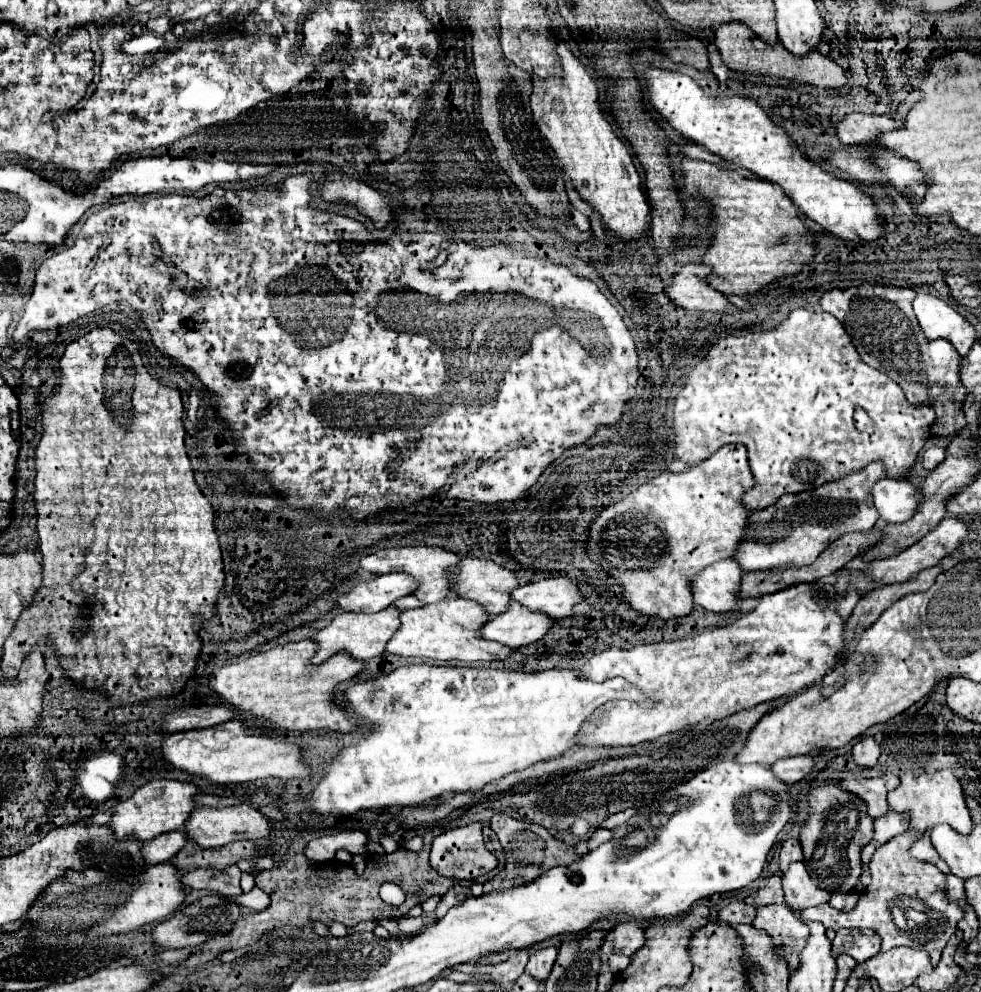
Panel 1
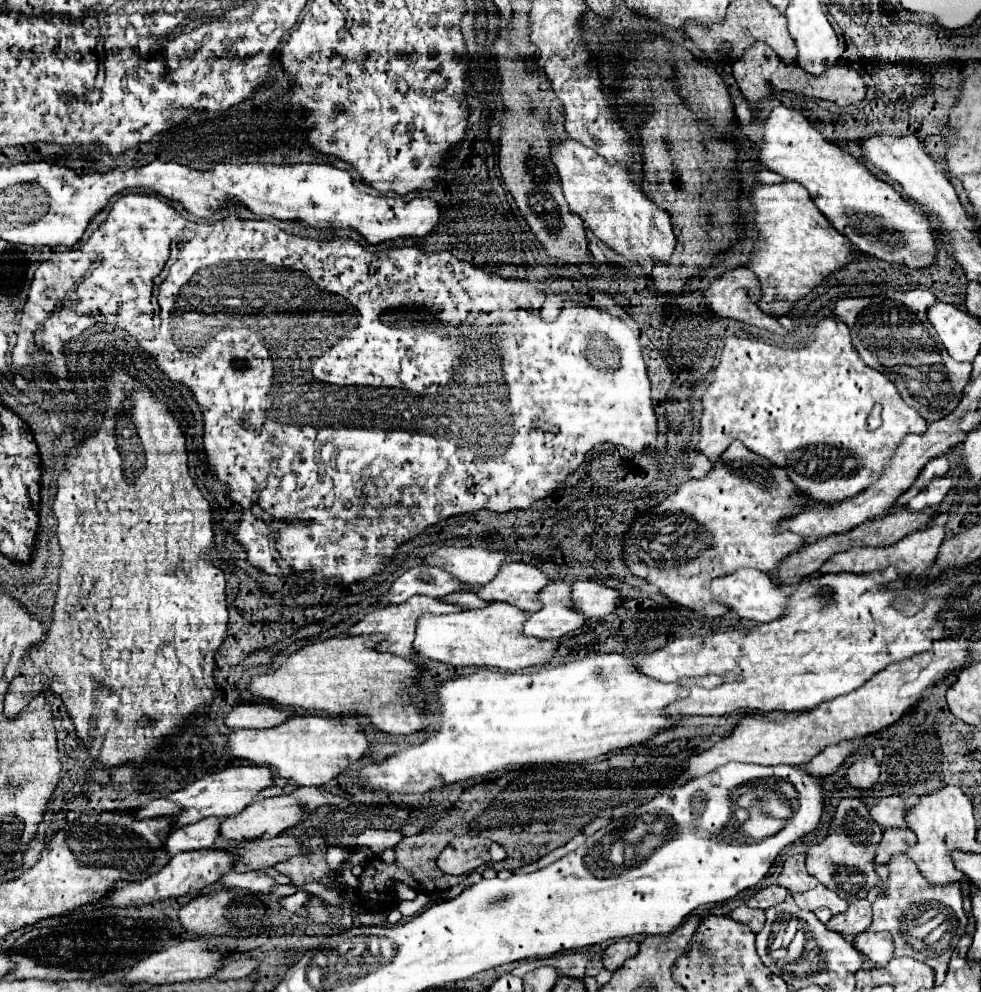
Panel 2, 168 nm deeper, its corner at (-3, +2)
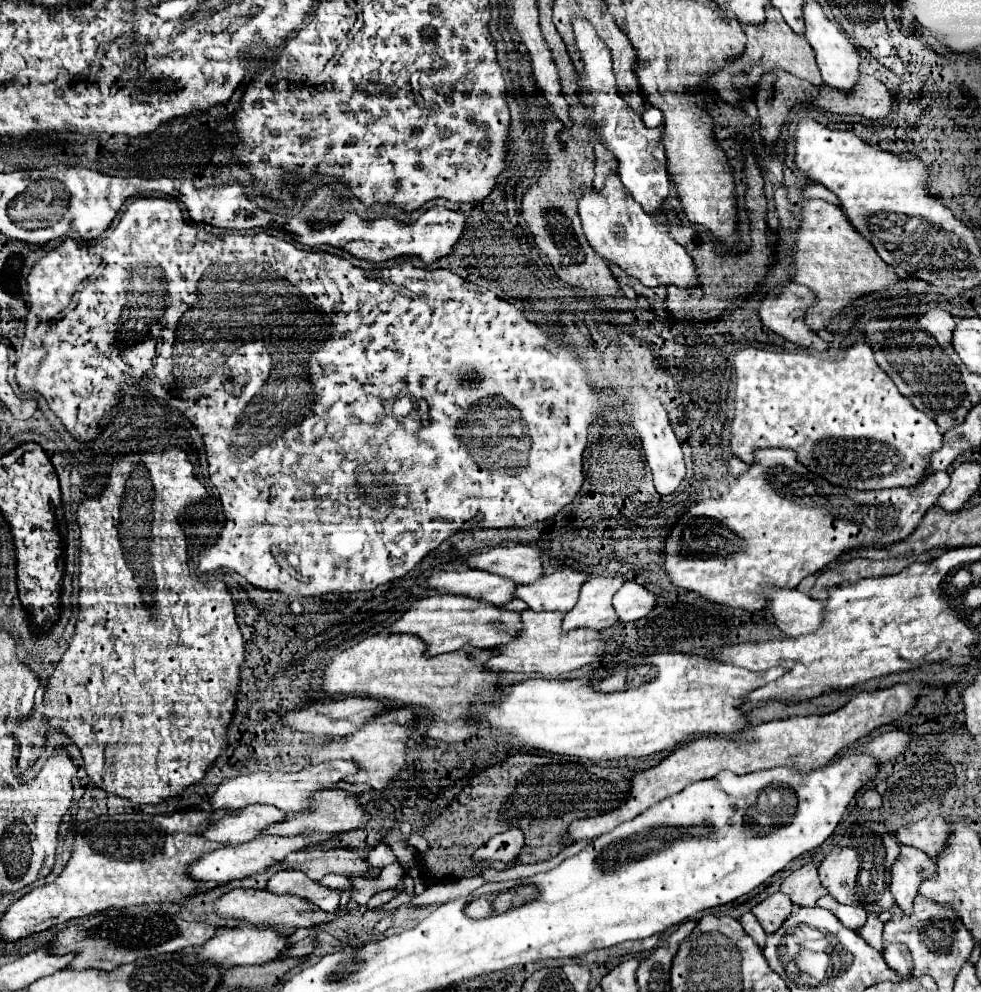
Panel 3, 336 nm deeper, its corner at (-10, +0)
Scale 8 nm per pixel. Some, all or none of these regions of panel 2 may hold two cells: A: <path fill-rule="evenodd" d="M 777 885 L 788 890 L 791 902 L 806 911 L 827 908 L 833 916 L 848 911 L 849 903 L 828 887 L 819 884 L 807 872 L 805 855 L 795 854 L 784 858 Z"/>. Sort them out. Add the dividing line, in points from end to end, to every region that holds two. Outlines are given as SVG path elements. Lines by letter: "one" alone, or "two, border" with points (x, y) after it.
A: two, border (817, 883), (810, 889), (793, 893), (790, 896)

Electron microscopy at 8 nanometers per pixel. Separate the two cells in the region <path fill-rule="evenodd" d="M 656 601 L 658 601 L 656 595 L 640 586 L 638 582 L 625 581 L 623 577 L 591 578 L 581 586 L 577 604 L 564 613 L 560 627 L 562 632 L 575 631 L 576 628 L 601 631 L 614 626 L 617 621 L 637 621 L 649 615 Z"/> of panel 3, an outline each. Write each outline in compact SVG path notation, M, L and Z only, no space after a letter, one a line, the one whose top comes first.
M591 578L580 588L577 604L564 613L562 632L587 628L601 631L617 623L612 596L625 583L625 578Z
M626 581L612 596L613 609L618 621L637 621L649 615L658 601L652 594L638 582Z

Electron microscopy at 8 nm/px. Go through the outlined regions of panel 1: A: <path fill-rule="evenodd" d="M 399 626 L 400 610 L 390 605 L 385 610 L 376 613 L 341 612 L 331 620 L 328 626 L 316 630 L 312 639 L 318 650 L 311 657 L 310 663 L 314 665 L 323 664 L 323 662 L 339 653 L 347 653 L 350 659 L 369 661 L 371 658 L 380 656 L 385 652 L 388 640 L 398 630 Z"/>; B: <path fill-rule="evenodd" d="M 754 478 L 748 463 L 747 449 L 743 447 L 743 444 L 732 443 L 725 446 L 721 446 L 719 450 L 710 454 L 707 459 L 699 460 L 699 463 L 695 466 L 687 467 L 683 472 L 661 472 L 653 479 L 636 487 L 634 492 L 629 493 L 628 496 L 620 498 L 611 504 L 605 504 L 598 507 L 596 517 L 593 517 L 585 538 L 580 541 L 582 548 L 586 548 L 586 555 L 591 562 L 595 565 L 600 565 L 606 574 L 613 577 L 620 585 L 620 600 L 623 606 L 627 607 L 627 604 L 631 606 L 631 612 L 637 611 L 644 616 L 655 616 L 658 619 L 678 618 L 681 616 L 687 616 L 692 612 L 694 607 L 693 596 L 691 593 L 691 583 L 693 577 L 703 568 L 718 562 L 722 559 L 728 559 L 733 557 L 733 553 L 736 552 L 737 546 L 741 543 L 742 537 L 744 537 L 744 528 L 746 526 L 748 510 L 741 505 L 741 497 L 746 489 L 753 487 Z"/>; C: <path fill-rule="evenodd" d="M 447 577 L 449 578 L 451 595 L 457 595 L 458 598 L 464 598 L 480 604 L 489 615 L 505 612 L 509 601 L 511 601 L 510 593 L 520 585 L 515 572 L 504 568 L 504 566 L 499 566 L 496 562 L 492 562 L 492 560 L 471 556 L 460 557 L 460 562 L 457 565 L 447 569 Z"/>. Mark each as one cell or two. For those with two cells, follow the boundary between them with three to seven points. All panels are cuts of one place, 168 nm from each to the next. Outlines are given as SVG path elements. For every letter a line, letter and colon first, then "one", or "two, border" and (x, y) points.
A: one
B: one
C: one

